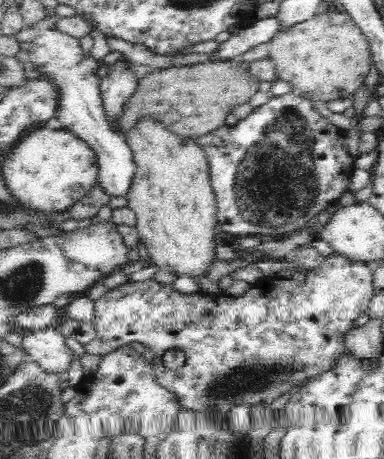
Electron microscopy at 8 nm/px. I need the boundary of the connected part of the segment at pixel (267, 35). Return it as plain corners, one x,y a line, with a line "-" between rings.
276,16
254,19
219,45
212,53
214,60
238,59
257,45
271,42
280,30
281,22

